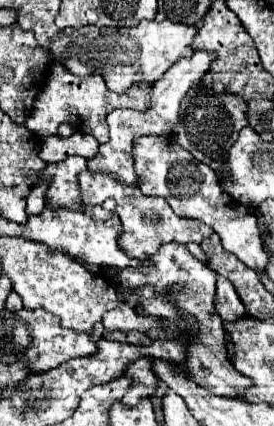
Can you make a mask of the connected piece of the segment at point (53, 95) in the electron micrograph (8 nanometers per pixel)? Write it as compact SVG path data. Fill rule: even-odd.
M53 63L49 81L47 81L45 89L39 93L39 97L35 99L33 113L25 121L25 127L39 137L49 137L49 135L57 133L57 127L61 123L71 123L77 131L81 131L81 133L89 131L99 143L107 143L109 131L107 131L105 115L109 115L109 111L113 111L113 109L145 111L145 107L149 107L149 91L151 89L153 89L151 83L141 83L141 87L131 87L129 91L117 95L105 87L105 81L101 77L81 79L81 77L73 75L69 69L65 69L61 63Z

